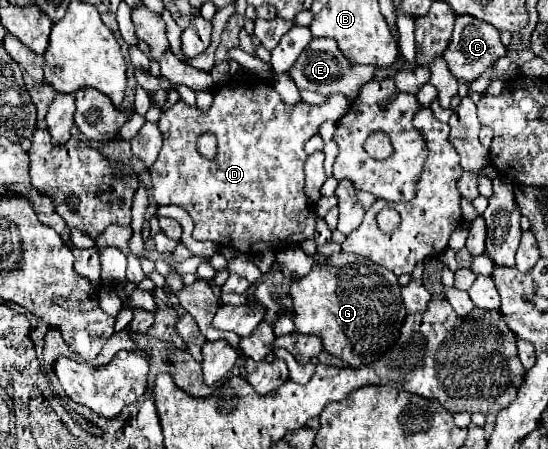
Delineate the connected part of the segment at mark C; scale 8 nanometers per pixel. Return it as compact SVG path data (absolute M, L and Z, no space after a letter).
M456 16L454 34L452 34L452 40L448 44L448 50L444 52L444 60L448 62L450 72L458 80L474 82L500 56L506 56L506 46L500 42L500 32L494 26L490 26L490 24L486 24L486 22L478 20L478 18L472 18L472 16Z

